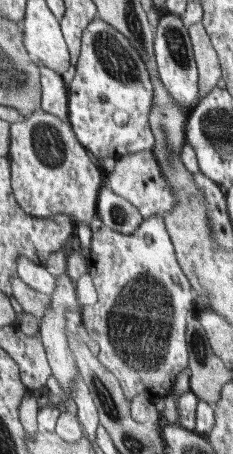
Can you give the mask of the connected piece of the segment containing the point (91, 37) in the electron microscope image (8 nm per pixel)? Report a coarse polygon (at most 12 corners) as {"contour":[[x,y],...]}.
{"contour":[[96,17],[68,85],[76,138],[102,160],[152,150],[153,84]]}

